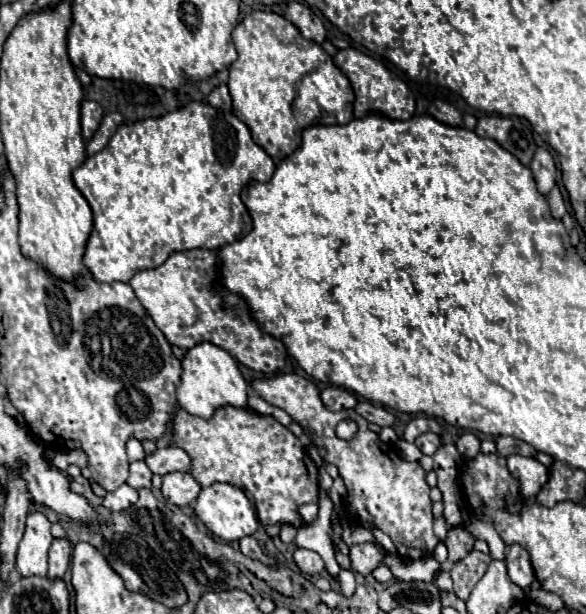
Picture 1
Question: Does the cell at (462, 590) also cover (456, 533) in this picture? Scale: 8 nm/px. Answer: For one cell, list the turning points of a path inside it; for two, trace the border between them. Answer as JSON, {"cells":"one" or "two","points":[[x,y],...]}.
{"cells":"two","points":[[449,564],[460,562],[461,560],[463,560],[463,558],[465,558],[465,556],[467,556],[467,554],[470,554],[474,549]]}

